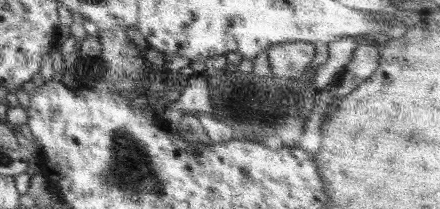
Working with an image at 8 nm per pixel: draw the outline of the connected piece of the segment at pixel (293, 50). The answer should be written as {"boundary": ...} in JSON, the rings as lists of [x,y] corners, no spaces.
{"boundary":[[[285,42],[269,46],[267,53],[271,75],[299,80],[303,73],[308,73],[315,46],[309,42]]]}

